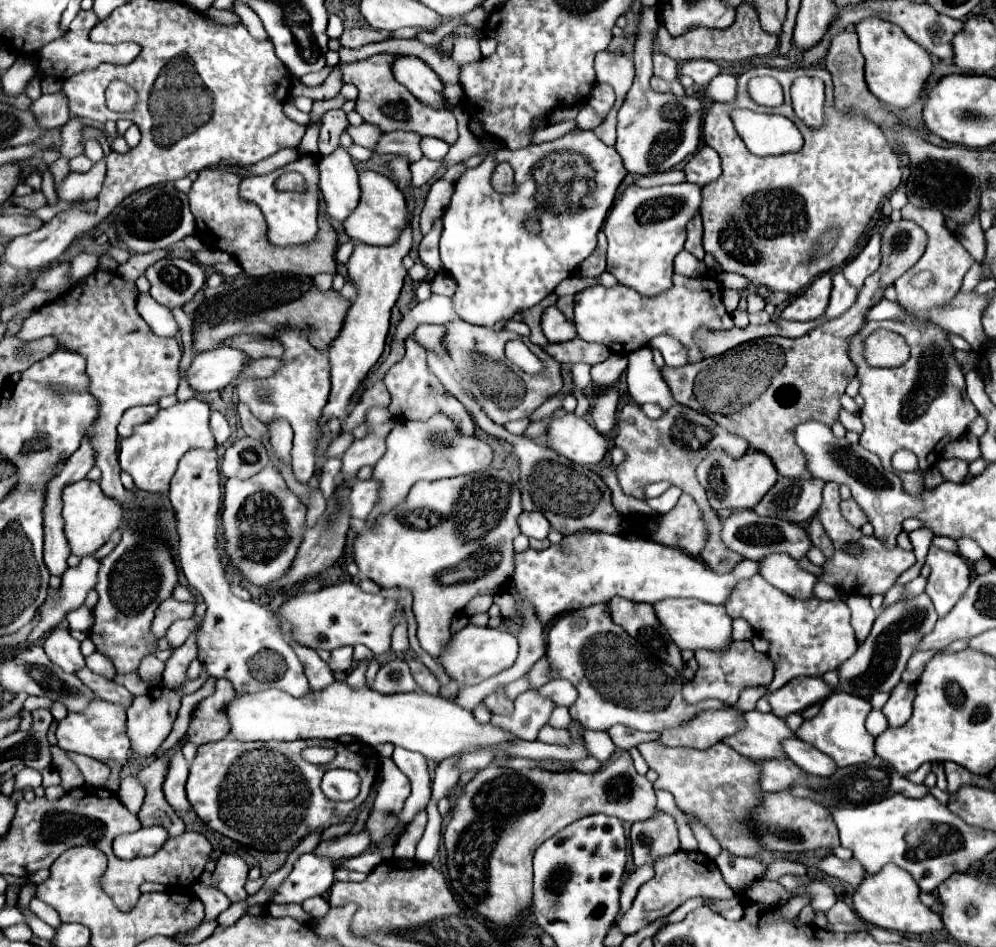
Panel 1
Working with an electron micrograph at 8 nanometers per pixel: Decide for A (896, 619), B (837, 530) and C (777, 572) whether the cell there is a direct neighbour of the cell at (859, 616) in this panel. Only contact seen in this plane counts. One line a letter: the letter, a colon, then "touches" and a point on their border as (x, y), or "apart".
A: touches (870, 630)
B: touches (857, 595)
C: apart

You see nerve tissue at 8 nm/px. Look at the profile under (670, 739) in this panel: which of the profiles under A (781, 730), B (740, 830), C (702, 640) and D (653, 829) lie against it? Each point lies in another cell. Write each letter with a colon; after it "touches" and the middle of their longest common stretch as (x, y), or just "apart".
A: touches (737, 729)
B: touches (688, 746)
C: apart
D: apart

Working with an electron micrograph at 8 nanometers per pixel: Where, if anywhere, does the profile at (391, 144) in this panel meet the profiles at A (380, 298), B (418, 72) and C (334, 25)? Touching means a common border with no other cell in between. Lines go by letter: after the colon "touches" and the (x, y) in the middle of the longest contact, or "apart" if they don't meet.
A: touches (403, 155)
B: apart
C: apart

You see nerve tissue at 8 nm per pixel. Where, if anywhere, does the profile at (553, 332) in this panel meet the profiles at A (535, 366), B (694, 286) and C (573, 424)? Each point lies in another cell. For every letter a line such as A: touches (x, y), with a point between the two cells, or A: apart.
A: apart
B: touches (575, 329)
C: apart

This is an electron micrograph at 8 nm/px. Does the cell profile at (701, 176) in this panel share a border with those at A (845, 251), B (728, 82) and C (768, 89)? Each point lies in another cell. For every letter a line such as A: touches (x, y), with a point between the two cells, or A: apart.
A: touches (720, 164)
B: apart
C: apart

